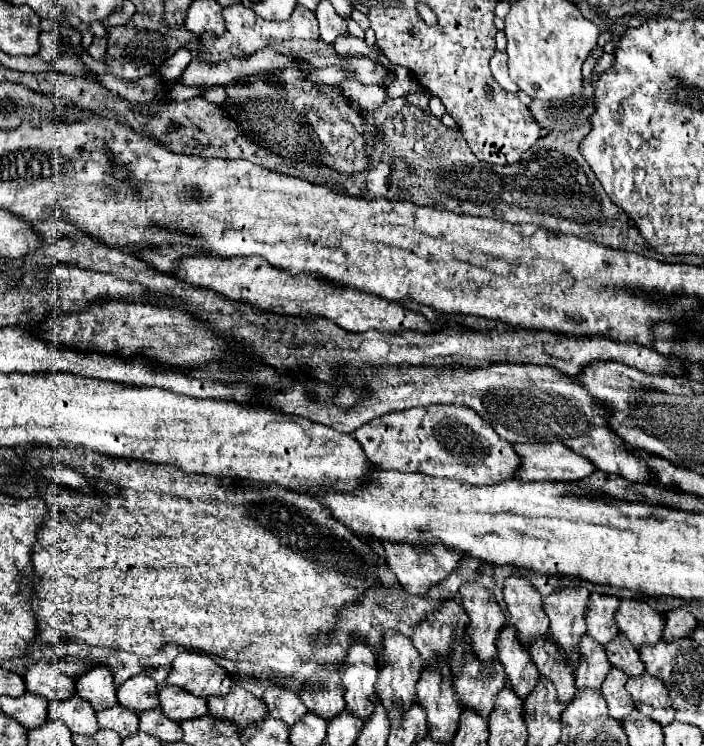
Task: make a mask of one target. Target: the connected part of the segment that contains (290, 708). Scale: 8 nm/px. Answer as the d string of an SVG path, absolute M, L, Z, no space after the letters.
M269 686L263 692L263 702L267 704L273 718L279 718L289 726L293 726L295 722L299 722L299 718L303 718L303 714L307 714L307 706L303 706L301 698L281 686Z

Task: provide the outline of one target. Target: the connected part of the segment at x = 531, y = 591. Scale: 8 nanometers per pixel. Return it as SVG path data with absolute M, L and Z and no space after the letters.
M509 576L505 580L505 586L503 586L503 596L505 596L505 604L507 604L507 612L511 614L509 618L509 624L517 626L517 636L519 640L523 642L525 648L529 648L529 640L535 638L535 636L543 636L547 634L549 630L549 618L543 610L543 598L541 594L521 576Z

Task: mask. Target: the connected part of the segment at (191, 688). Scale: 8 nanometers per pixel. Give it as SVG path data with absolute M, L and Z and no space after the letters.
M185 650L173 660L167 684L175 684L195 696L207 698L227 694L233 680L219 672L215 660L211 660L209 656Z

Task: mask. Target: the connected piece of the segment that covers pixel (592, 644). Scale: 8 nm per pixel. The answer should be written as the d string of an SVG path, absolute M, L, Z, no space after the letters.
M583 634L579 642L579 666L577 666L577 688L601 688L607 672L611 670L611 664L607 662L605 648L599 646L591 636Z

